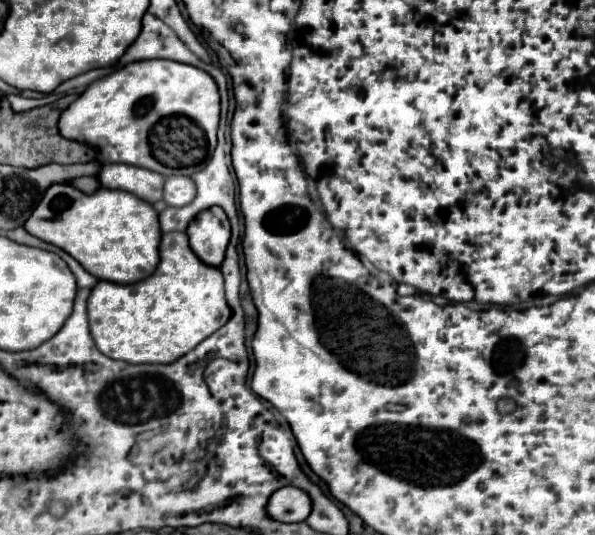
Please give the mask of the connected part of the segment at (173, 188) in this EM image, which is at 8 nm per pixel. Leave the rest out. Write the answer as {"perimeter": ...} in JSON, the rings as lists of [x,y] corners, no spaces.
{"perimeter":[[[172,176],[166,178],[164,184],[164,202],[168,206],[186,206],[196,196],[196,184],[192,178],[184,176]]]}

